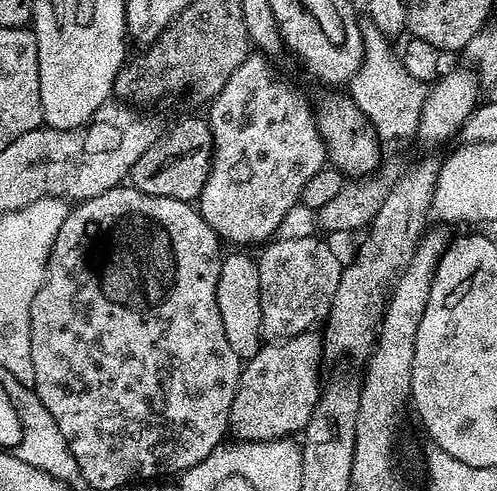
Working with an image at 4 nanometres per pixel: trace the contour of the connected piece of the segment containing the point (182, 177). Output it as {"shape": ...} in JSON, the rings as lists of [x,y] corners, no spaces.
{"shape":[[[185,117],[177,121],[166,133],[162,132],[143,155],[139,155],[136,163],[129,168],[128,184],[141,193],[152,197],[166,197],[176,201],[196,202],[201,196],[201,188],[207,183],[209,169],[213,166],[213,132],[209,129],[208,120],[201,117]]]}

